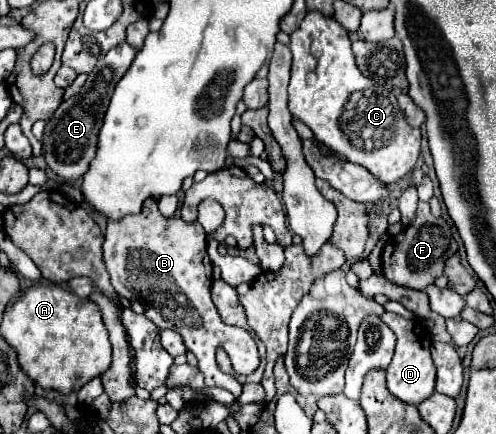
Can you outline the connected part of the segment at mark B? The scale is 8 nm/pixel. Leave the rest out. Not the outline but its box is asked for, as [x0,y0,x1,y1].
[103,198,259,396]

